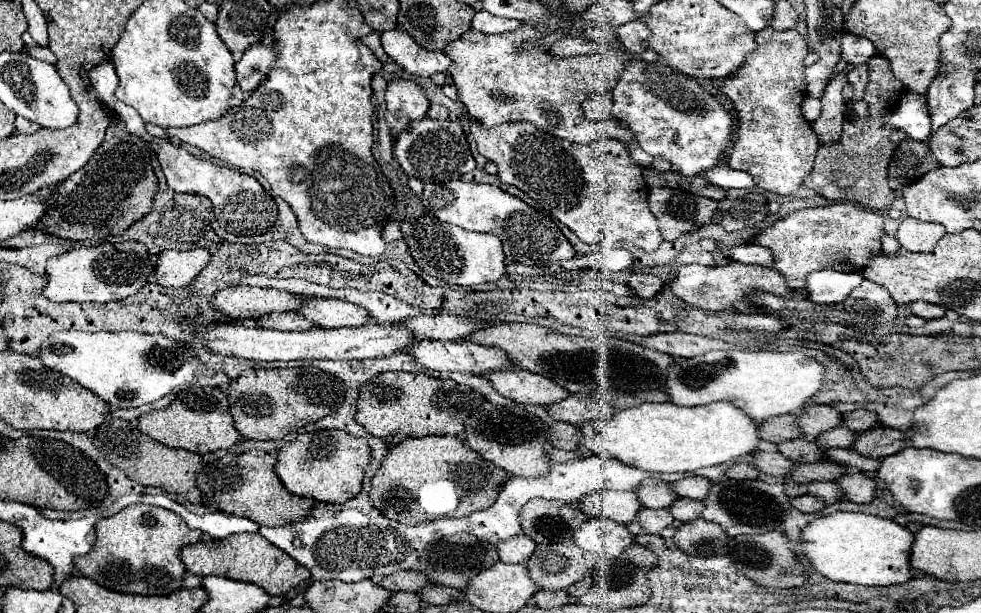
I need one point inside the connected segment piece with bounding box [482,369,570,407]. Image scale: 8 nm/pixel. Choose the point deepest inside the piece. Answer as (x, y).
(521, 386)

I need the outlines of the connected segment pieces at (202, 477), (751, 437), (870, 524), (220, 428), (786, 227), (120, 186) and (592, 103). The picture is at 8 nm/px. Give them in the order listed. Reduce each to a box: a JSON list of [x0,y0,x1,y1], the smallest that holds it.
[[196,451,314,527],[580,401,760,473],[802,513,914,585],[138,387,240,453],[754,203,884,289],[40,121,158,241],[582,91,612,121]]

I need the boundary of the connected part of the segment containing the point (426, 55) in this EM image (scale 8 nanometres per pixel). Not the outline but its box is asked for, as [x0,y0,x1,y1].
[382,29,450,77]

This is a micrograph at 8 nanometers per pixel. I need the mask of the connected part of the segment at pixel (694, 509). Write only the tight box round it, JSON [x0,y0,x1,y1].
[668,499,704,523]

